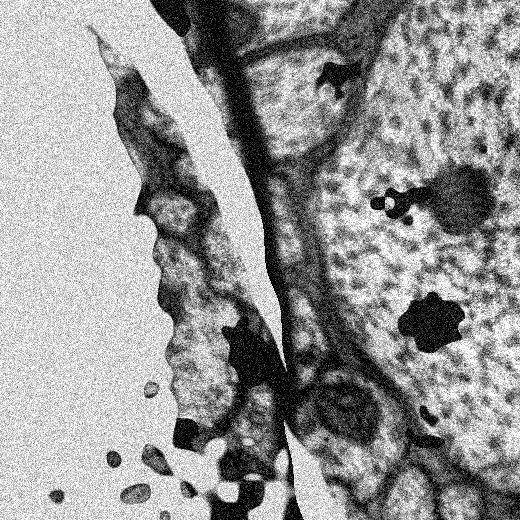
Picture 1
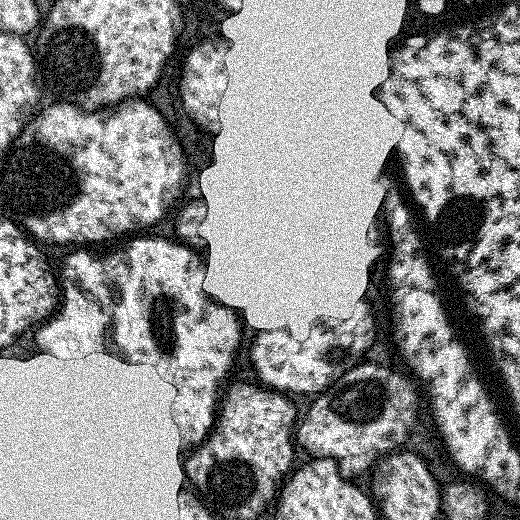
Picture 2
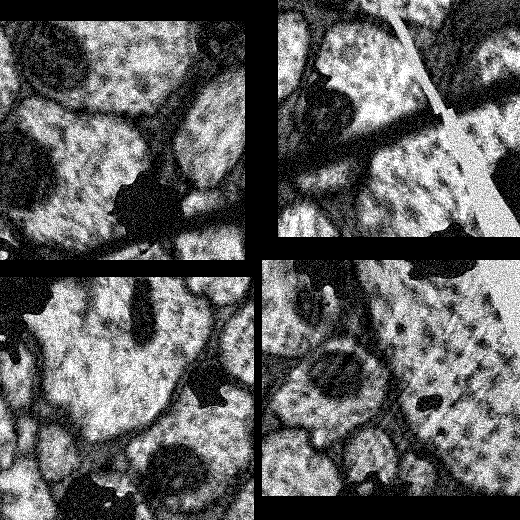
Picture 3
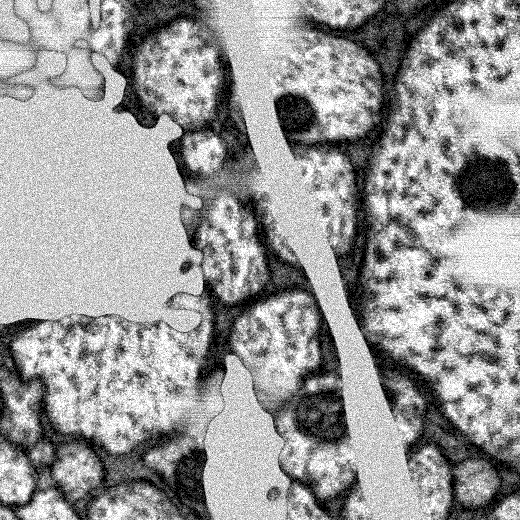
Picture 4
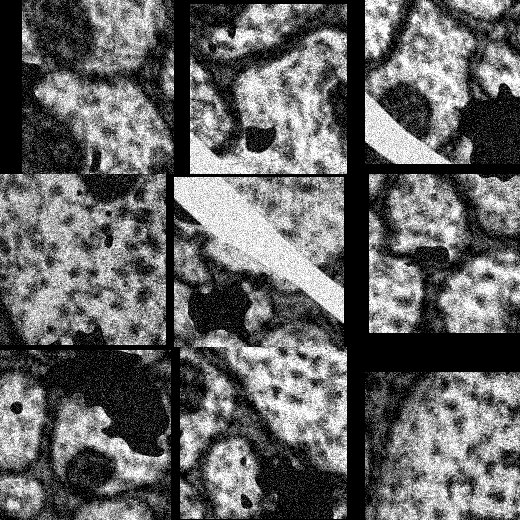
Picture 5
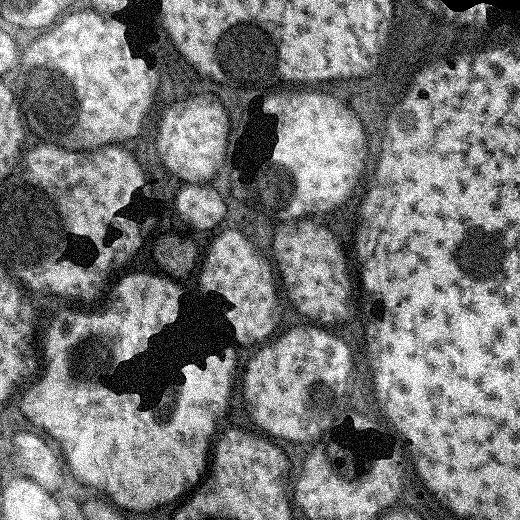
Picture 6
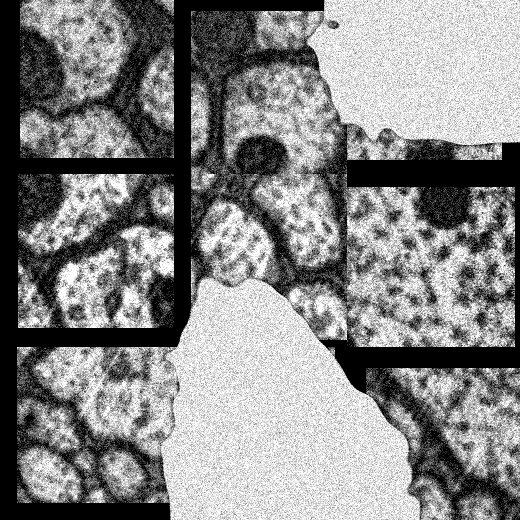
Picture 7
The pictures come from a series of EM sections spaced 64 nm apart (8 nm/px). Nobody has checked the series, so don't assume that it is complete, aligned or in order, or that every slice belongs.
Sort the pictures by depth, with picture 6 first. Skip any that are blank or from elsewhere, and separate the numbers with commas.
6, 3, 2, 7, 5, 1, 4

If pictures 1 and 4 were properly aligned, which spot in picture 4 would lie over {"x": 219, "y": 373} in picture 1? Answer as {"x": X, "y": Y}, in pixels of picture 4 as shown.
{"x": 177, "y": 370}

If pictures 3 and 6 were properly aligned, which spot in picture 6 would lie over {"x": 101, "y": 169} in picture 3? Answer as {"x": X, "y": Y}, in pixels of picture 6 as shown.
{"x": 105, "y": 199}

